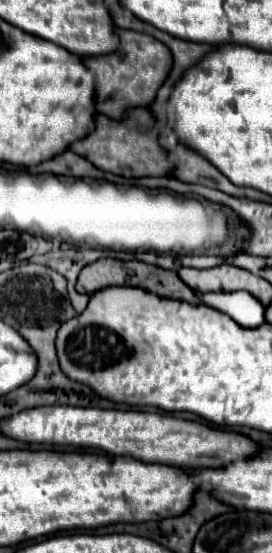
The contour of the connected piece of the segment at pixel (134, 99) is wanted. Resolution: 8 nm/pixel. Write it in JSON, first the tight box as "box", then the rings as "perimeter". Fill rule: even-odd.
{"box":[82,30,172,118],"perimeter":[[[116,30],[116,36],[120,42],[116,52],[82,58],[84,66],[94,74],[96,112],[106,114],[110,118],[122,118],[126,108],[132,106],[148,106],[154,100],[158,86],[162,84],[172,66],[170,50],[152,36],[132,30]]]}

